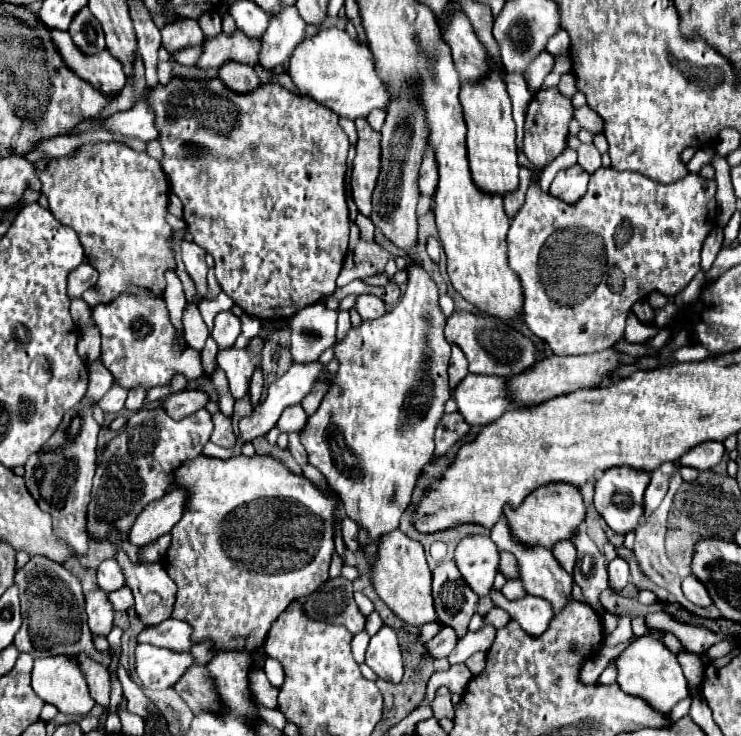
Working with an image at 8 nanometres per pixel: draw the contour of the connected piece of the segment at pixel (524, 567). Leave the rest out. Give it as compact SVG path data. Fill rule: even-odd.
M504 514L500 516L500 520L490 530L490 538L494 540L494 544L500 550L512 552L516 556L518 568L520 568L520 576L522 576L522 582L524 582L526 592L532 594L532 596L542 596L542 598L550 600L552 606L554 606L554 614L556 612L562 612L562 608L572 598L572 576L562 570L562 566L552 556L552 552L548 548L542 548L542 546L526 546L526 544L520 544L518 540L514 540L514 536L510 532L510 524L508 524L508 520L506 520Z

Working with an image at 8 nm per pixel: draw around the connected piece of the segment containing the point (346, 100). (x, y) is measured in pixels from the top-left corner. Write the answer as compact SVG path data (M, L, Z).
M324 28L312 38L304 38L292 52L290 62L288 62L288 74L294 82L294 86L300 90L304 96L312 96L316 102L322 106L338 112L338 116L356 120L358 116L368 116L372 108L386 108L390 100L390 90L382 80L378 80L378 74L374 70L374 56L366 44L360 44L352 40L344 30L340 28Z

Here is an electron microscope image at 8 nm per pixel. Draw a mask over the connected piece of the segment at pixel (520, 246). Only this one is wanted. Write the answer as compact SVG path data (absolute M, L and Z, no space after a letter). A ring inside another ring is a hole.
M598 168L590 176L588 192L578 204L566 204L540 192L538 178L526 194L526 204L514 216L506 238L508 264L516 272L524 290L524 322L538 338L546 340L558 356L592 354L614 346L624 336L626 316L636 300L658 290L676 296L700 270L700 250L704 238L717 225L714 180L688 174L674 184L658 184L642 174ZM550 238L550 272L542 262L542 250Z

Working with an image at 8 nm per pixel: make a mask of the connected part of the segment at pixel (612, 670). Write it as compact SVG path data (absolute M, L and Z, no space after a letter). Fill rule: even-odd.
M616 660L608 662L606 670L598 678L598 684L616 684L616 666L614 664L616 664Z

